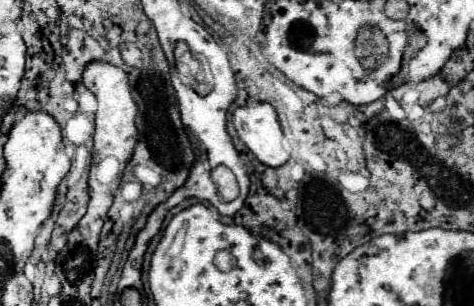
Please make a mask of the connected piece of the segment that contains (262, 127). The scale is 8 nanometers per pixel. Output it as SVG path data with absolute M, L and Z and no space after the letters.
M260 103L254 107L238 107L234 111L234 127L240 141L262 165L282 167L290 159L272 105Z

